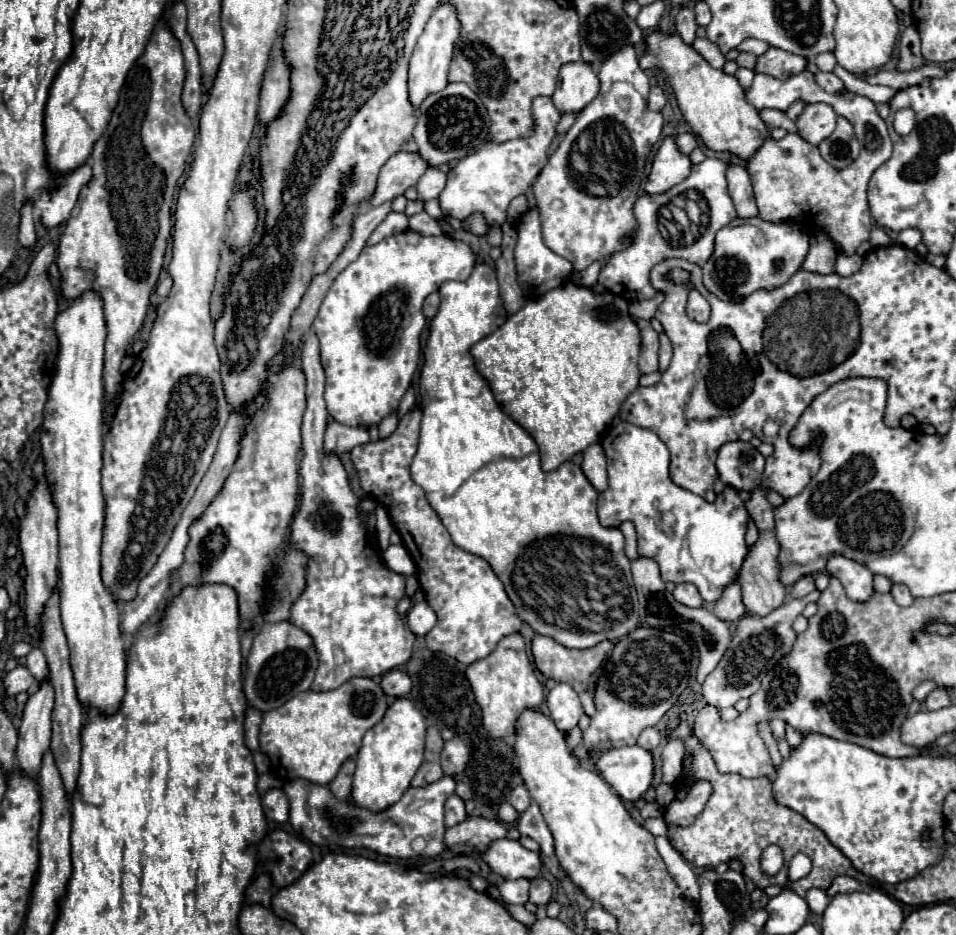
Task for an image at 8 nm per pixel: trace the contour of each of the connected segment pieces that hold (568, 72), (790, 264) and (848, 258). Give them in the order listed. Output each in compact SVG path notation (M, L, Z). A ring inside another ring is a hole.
M567 63L559 73L559 87L553 93L553 105L559 113L579 113L587 107L599 93L599 79L595 69L585 63Z
M737 217L717 231L715 251L703 265L703 285L723 299L741 301L757 289L775 289L783 285L805 261L807 249L809 235L799 223L769 223L759 217ZM757 235L763 237L763 243L755 241Z
M839 253L837 257L837 263L835 263L835 273L843 275L843 277L849 277L853 273L857 273L863 265L863 257L861 255L845 255L845 253Z

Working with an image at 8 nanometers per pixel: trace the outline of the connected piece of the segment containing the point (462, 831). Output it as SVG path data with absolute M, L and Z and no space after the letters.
M467 817L463 823L447 829L447 845L467 845L479 851L485 851L487 845L495 839L507 835L507 827L501 821L491 821L485 817Z

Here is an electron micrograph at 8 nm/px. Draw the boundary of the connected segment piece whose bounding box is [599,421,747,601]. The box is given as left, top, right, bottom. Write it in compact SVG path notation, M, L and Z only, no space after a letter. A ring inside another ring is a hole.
M619 421L601 445L609 465L609 489L599 495L601 525L619 527L623 521L631 521L637 531L639 555L657 559L665 583L693 583L703 601L717 601L747 555L747 509L737 491L725 487L715 503L707 503L703 497L677 487L667 473L669 451L649 429Z

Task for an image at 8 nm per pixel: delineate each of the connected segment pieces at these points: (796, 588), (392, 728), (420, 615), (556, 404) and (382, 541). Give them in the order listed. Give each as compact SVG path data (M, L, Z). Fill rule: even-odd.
M811 575L799 579L795 585L793 585L793 591L791 591L791 599L799 599L799 597L805 597L807 593L811 593L815 589L815 581Z
M397 699L387 709L385 719L367 731L355 759L357 769L351 795L357 807L369 807L369 811L385 811L385 807L391 807L393 803L397 803L397 799L401 799L423 761L425 731L425 717L409 699Z
M425 601L413 603L413 607L407 611L407 625L415 635L427 635L433 629L435 621L437 615Z
M565 283L563 287L557 287L557 289L551 289L549 293L545 293L543 297L535 299L535 301L529 301L521 311L517 311L515 315L511 315L495 333L487 335L485 339L481 339L479 343L475 343L471 347L471 355L475 357L475 363L477 363L477 369L483 377L487 377L493 393L495 393L495 399L497 403L501 403L503 411L509 413L523 429L527 429L533 439L537 441L539 445L539 453L541 453L541 467L543 471L553 471L557 469L561 463L565 463L567 459L571 459L575 453L581 453L585 451L589 445L597 443L603 435L603 431L611 425L613 417L619 413L621 409L621 403L627 399L629 393L633 393L639 385L639 345L641 345L641 337L639 337L639 329L637 325L631 321L629 313L627 313L627 303L619 297L613 297L611 293L603 293L603 295L597 295L593 293L591 289L587 287L579 287L575 283Z
M377 505L375 515L377 519L375 525L376 542L379 543L379 548L383 551L390 545L390 535L394 528L391 528L393 524L389 520L390 517L385 507Z

